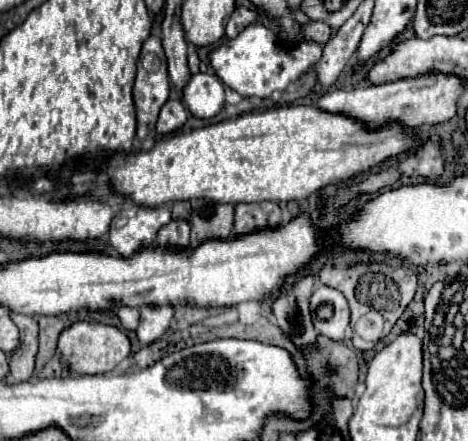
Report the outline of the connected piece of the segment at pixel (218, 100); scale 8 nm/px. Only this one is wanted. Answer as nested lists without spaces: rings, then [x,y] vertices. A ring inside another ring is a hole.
[[[196,73],[184,87],[184,103],[200,119],[214,117],[224,105],[224,85],[212,73]]]

